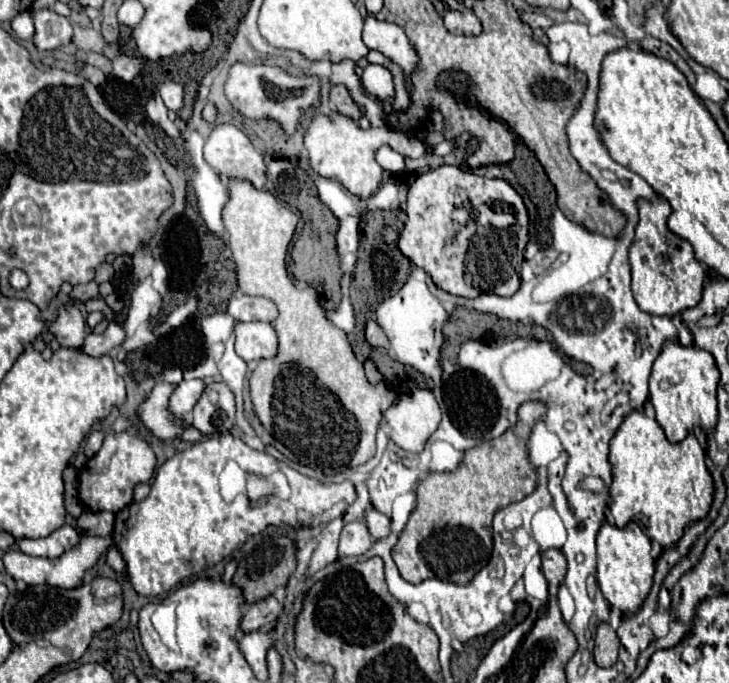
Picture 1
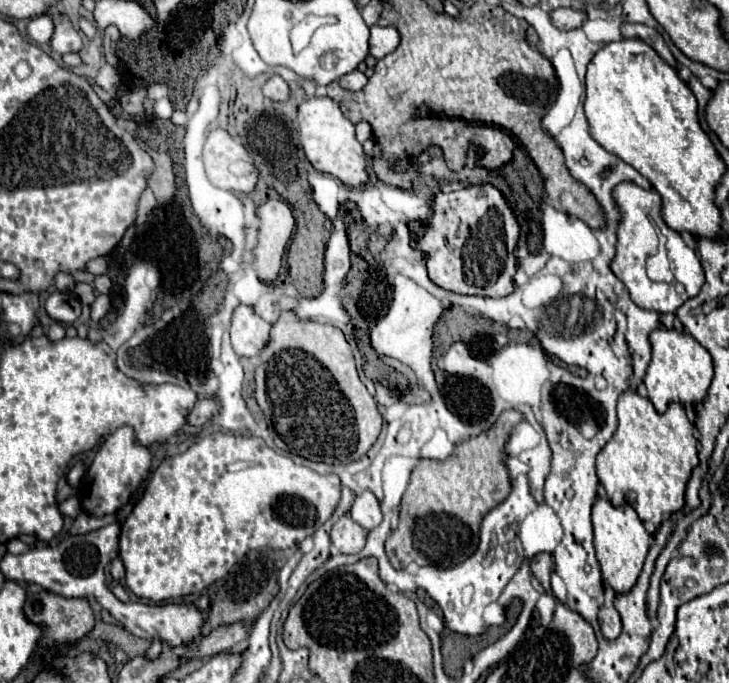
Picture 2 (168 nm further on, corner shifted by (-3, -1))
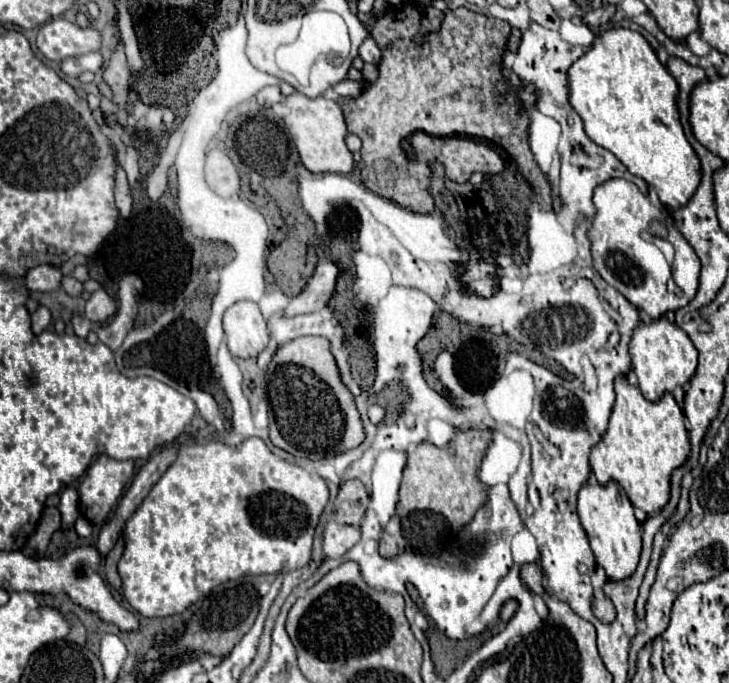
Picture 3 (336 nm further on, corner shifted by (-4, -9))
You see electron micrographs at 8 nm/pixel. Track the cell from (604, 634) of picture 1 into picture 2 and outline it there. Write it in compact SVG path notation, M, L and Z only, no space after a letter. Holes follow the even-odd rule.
M600 607L600 613L598 613L598 621L600 621L600 627L602 627L602 633L606 639L616 639L622 631L622 623L620 623L620 615L614 607Z

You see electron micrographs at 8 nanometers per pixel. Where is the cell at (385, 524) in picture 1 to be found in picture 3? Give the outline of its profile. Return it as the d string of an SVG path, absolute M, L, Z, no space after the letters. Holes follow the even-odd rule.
M357 479L345 481L335 499L337 517L347 525L359 527L365 517L367 507L369 507L369 493L367 493L365 485Z

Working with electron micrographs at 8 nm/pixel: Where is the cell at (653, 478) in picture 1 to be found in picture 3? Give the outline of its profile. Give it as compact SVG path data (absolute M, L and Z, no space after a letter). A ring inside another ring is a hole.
M625 377L615 379L615 393L617 399L607 435L591 451L591 469L599 485L607 485L609 481L619 483L633 507L653 517L661 513L671 499L671 473L685 465L691 453L683 411L669 393L663 401L647 401Z

